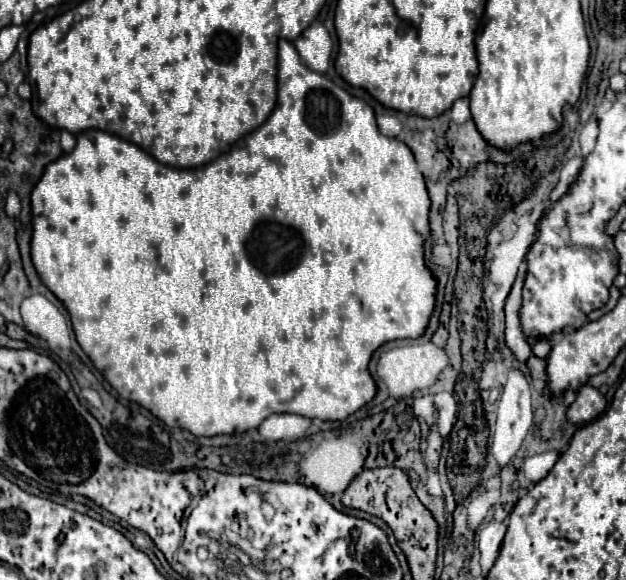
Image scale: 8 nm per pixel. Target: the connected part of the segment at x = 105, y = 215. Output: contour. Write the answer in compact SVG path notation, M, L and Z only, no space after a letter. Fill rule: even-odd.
M280 38L278 41L277 69L277 104L274 112L270 114L270 118L258 130L254 130L248 136L244 136L242 140L238 140L226 154L222 154L220 158L216 158L214 162L210 162L210 164L206 164L202 168L192 168L192 170L170 168L170 166L164 166L164 164L156 162L148 152L144 152L140 146L136 146L136 144L132 144L128 140L122 140L122 138L118 138L114 134L108 134L104 130L86 130L86 132L78 134L76 148L70 154L64 154L56 162L48 164L44 176L40 178L36 188L32 190L32 226L34 226L34 234L32 234L32 262L34 262L36 272L42 278L42 282L66 306L66 310L68 310L68 314L72 318L72 326L74 326L78 344L82 346L82 350L90 356L94 366L102 372L102 376L110 382L110 386L116 388L116 392L122 398L138 402L140 406L150 410L166 426L184 428L184 430L192 432L194 436L240 434L240 432L258 428L262 424L262 420L266 420L270 414L282 414L282 412L298 414L298 416L304 416L304 418L344 420L346 416L354 414L364 404L368 404L376 396L376 392L378 392L378 386L376 386L376 382L374 382L374 378L370 376L370 370L368 370L368 362L370 362L372 354L382 344L386 344L386 342L420 338L424 334L424 330L428 328L428 322L430 322L430 316L432 316L434 304L436 304L438 280L434 278L432 272L428 272L428 264L424 260L424 256L426 256L424 254L424 242L430 236L430 222L428 222L430 200L428 200L428 190L426 190L424 176L418 170L418 164L416 164L416 158L414 158L412 150L404 142L380 134L380 130L376 126L374 110L372 110L372 120L370 120L370 106L364 100L356 98L356 96L352 98L344 88L336 86L326 76L306 68L300 62L300 56L298 56L296 48L292 46L292 42L288 42L284 38Z

